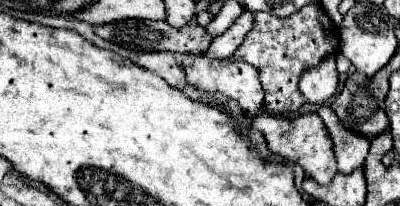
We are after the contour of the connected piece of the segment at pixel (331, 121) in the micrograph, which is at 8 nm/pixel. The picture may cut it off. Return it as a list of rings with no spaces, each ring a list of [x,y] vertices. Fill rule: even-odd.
[[[323,106],[323,108],[317,110],[317,114],[325,122],[329,134],[333,138],[333,150],[335,150],[339,172],[341,174],[351,174],[353,170],[363,168],[365,158],[369,154],[369,138],[345,130],[339,124],[339,118],[331,108]]]

